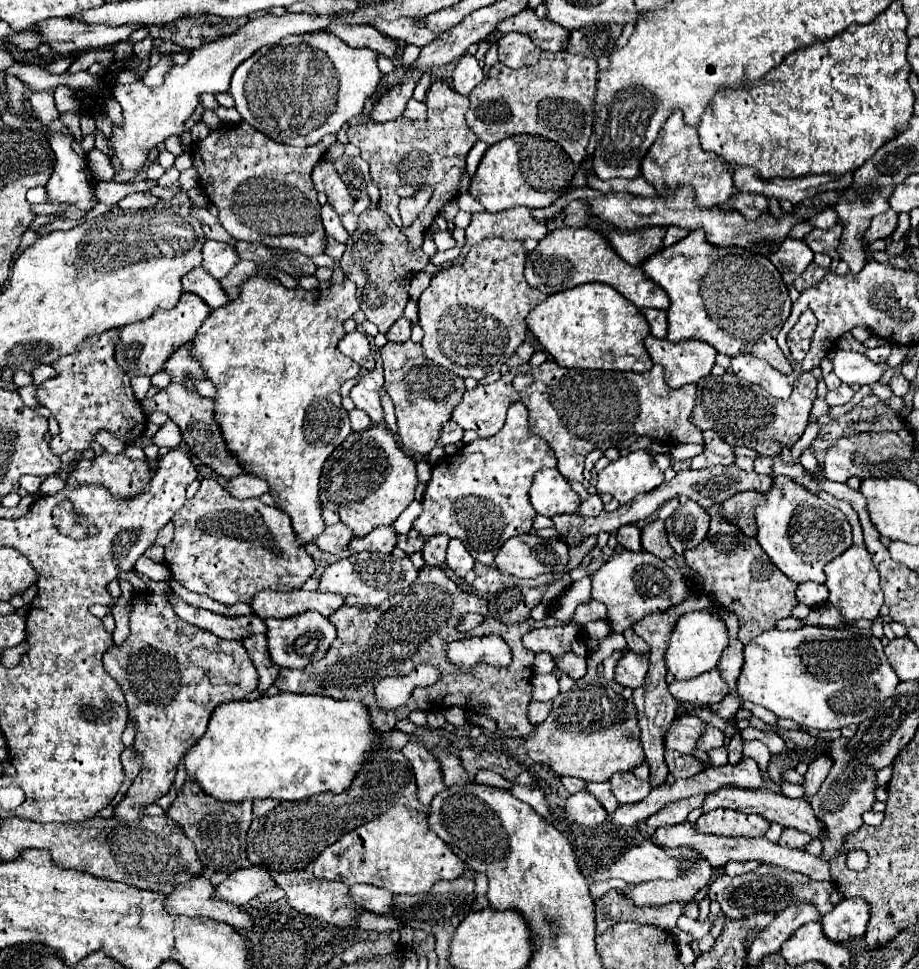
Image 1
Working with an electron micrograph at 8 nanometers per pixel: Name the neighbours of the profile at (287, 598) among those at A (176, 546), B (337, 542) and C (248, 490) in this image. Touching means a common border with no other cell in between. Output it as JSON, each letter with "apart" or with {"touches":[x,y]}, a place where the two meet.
{"A":{"touches":[273,590]},"B":"apart","C":"apart"}

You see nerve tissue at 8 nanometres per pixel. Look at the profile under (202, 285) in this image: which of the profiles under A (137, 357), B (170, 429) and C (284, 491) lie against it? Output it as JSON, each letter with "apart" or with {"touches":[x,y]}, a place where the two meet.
{"A":{"touches":[199,297]},"B":"apart","C":{"touches":[220,306]}}

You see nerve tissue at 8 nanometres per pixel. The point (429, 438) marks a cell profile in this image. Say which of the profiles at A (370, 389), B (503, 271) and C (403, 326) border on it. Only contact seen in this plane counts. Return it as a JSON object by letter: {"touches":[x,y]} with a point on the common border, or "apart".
{"A":{"touches":[383,369]},"B":{"touches":[439,363]},"C":{"touches":[399,342]}}

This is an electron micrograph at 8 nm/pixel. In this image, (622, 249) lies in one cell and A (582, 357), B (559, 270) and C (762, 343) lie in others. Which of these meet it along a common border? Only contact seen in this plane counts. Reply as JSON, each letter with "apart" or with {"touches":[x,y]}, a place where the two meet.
{"A":"apart","B":{"touches":[617,253]},"C":{"touches":[651,255]}}

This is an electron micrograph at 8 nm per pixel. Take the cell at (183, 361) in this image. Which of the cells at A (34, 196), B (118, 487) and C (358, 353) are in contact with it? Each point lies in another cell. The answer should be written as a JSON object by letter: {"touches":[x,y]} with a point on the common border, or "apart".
{"A":"apart","B":"apart","C":"apart"}

